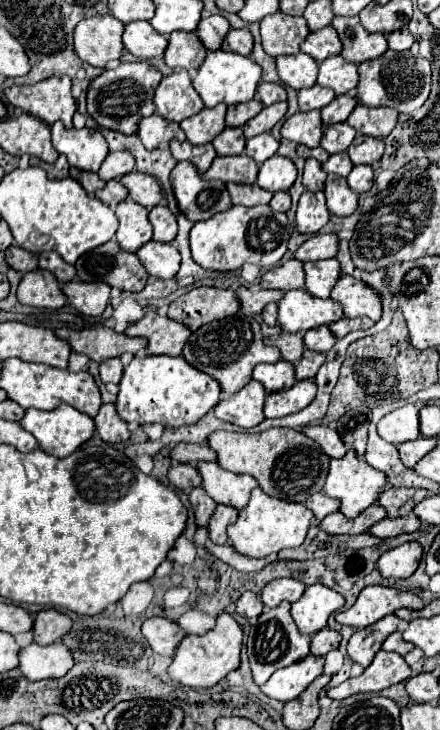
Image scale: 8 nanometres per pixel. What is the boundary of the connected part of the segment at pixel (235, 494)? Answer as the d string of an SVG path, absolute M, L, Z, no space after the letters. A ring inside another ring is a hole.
M201 462L193 466L203 478L205 492L209 492L217 504L227 504L241 510L249 502L249 492L257 486L257 480L251 476L221 470L217 462Z

